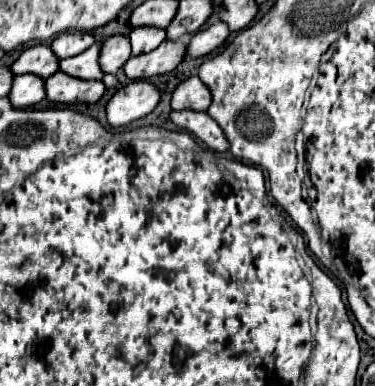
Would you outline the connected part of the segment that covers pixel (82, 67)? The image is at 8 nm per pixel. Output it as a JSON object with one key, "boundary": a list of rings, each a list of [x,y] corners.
{"boundary":[[[95,42],[91,48],[87,48],[85,52],[73,56],[73,58],[65,58],[59,62],[59,68],[69,74],[69,76],[77,76],[83,80],[103,80],[103,70],[99,68],[99,48],[101,42]]]}

